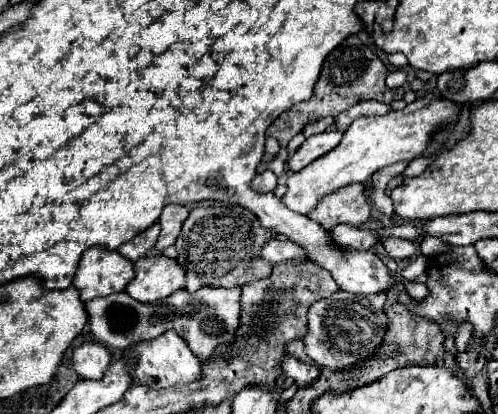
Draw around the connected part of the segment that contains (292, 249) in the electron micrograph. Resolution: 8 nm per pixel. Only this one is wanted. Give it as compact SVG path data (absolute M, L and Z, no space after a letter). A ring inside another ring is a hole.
M276 238L268 240L262 250L260 250L260 258L268 260L270 264L278 264L278 262L284 262L284 260L296 260L296 258L302 258L302 250L296 246L296 244L290 244L290 240L286 242L280 242Z

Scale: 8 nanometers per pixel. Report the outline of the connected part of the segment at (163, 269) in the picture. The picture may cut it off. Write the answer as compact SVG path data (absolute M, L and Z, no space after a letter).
M164 254L144 256L134 264L136 278L126 292L138 302L156 302L186 288L184 268Z

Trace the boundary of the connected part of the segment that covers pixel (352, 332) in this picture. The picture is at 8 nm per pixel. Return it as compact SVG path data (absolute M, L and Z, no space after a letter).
M338 290L330 298L316 300L308 310L308 334L302 338L304 352L322 368L342 370L370 358L386 332L388 318L384 312L374 310L366 296Z

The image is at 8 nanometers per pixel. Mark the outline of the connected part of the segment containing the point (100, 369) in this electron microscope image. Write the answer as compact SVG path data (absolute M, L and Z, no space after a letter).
M84 342L78 348L74 348L72 366L80 378L100 380L106 368L110 366L110 358L112 354L100 342Z

